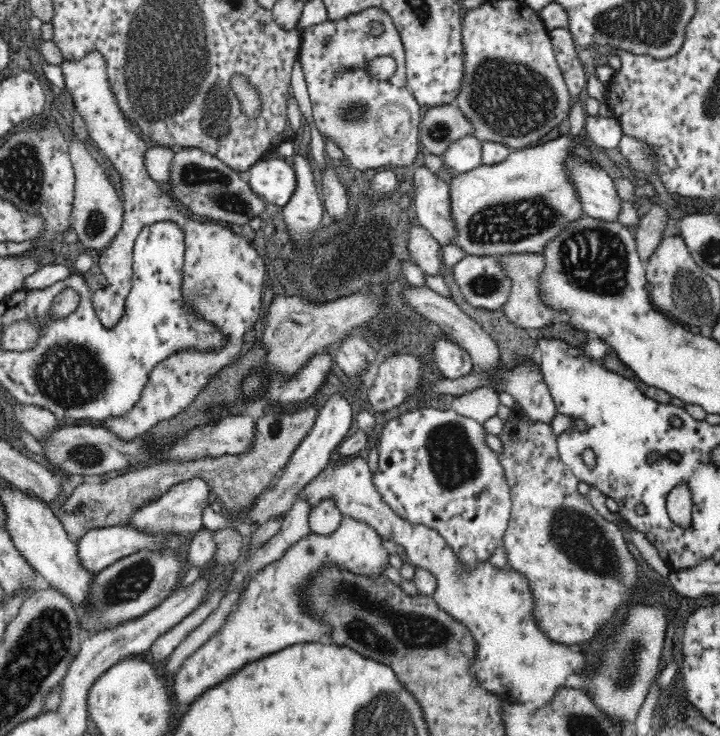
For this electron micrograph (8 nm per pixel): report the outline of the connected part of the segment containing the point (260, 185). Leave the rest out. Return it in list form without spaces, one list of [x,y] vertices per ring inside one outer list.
[[[270,156],[252,163],[245,173],[245,180],[254,194],[270,204],[284,206],[295,186],[292,166],[284,158]]]

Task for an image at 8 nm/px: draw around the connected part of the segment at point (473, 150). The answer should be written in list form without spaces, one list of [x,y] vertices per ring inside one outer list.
[[[477,136],[461,138],[450,146],[442,158],[445,159],[445,164],[454,168],[456,172],[468,172],[484,165],[483,141]]]

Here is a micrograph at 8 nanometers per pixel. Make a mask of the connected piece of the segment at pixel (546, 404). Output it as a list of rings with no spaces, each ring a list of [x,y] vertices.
[[[530,362],[510,370],[510,381],[507,382],[507,392],[516,398],[518,407],[524,413],[528,425],[549,425],[554,418],[556,407],[552,404],[552,397],[546,382],[543,381],[542,369]]]

